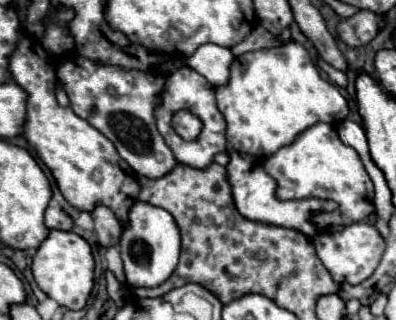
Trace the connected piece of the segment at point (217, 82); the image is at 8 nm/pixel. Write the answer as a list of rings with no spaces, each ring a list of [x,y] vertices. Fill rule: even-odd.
[[[203,44],[193,56],[185,60],[169,60],[161,64],[161,70],[165,74],[173,72],[177,66],[187,64],[189,68],[197,70],[201,76],[205,76],[215,88],[225,86],[229,82],[229,68],[233,62],[233,54],[217,44]]]

